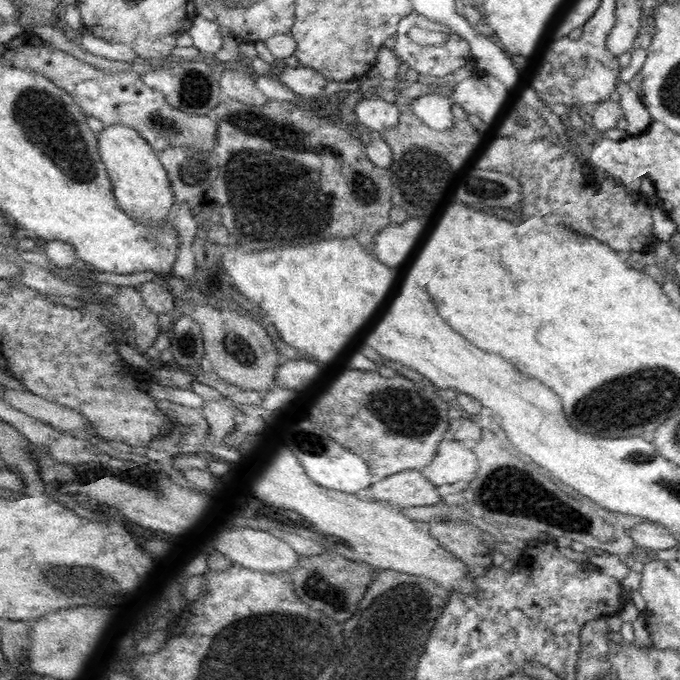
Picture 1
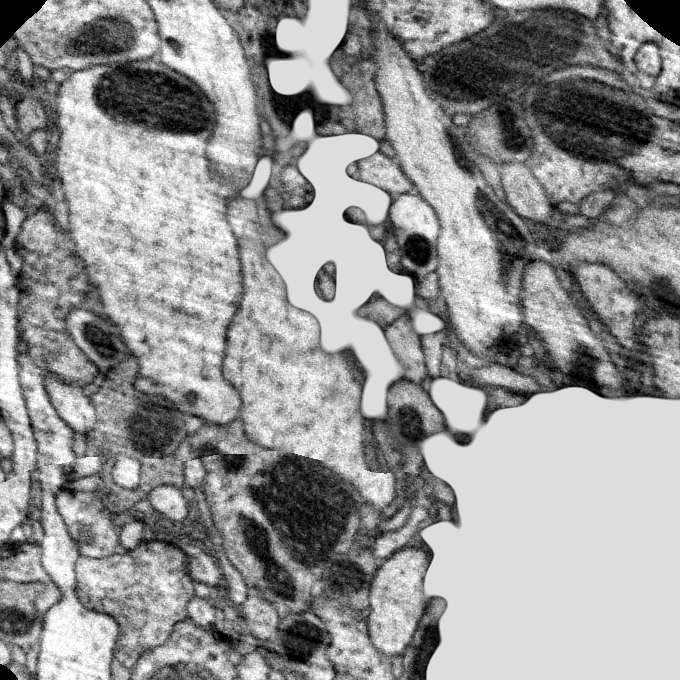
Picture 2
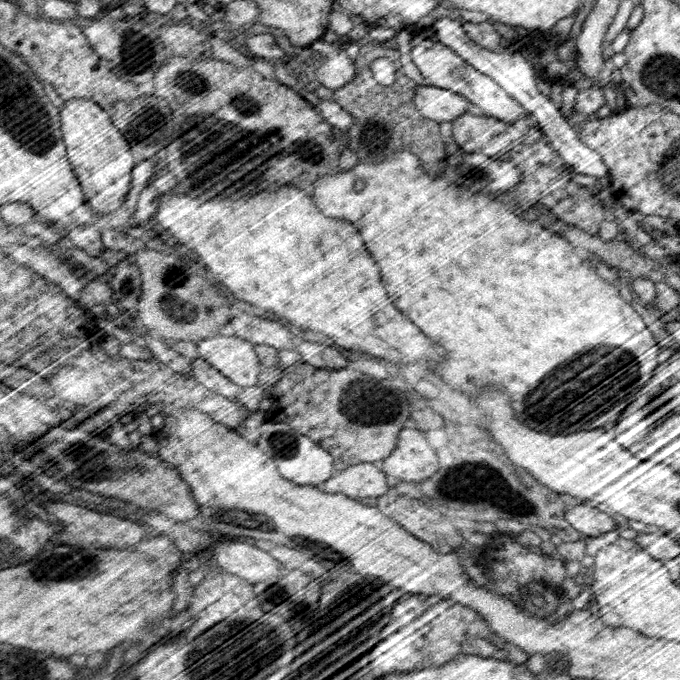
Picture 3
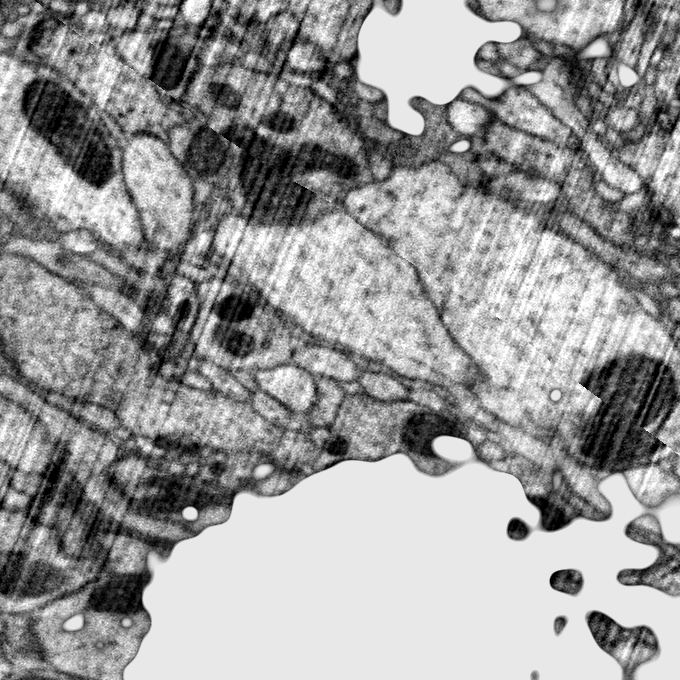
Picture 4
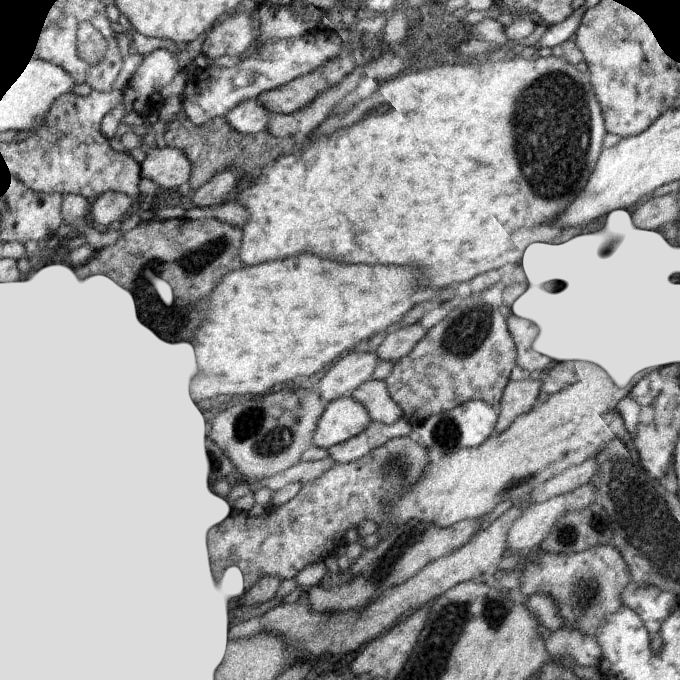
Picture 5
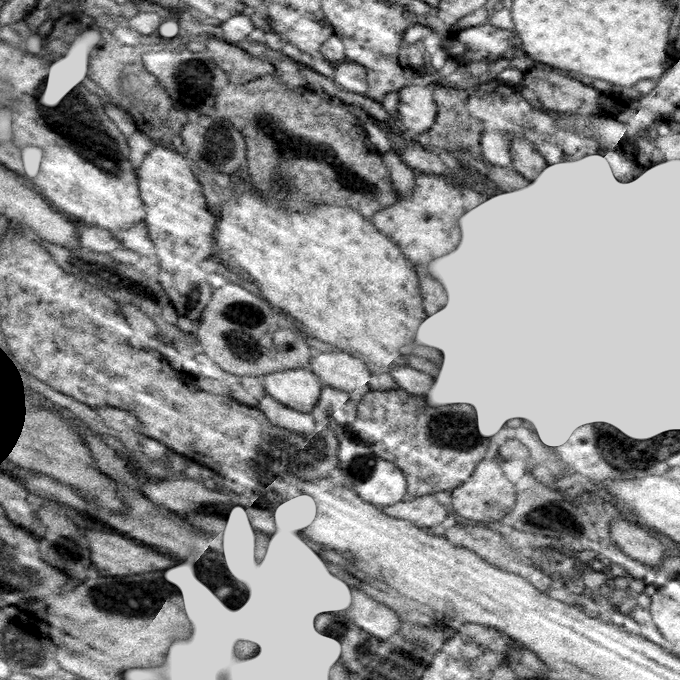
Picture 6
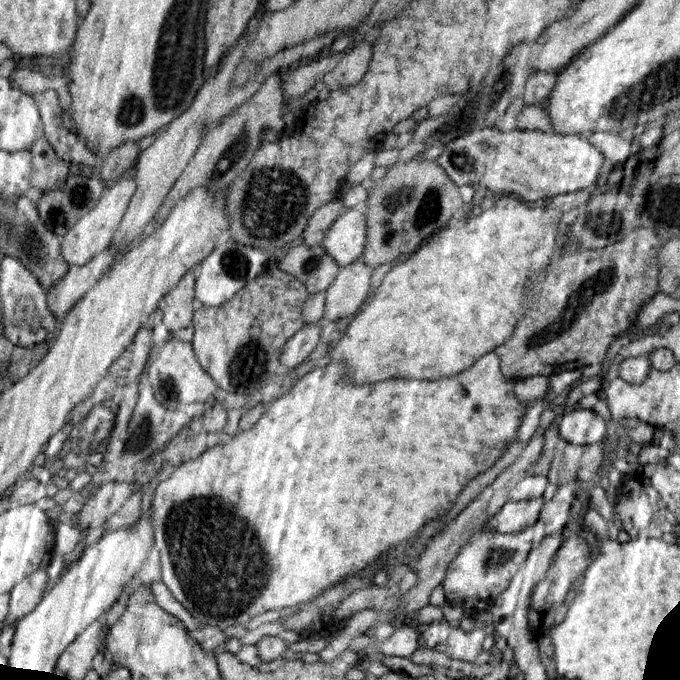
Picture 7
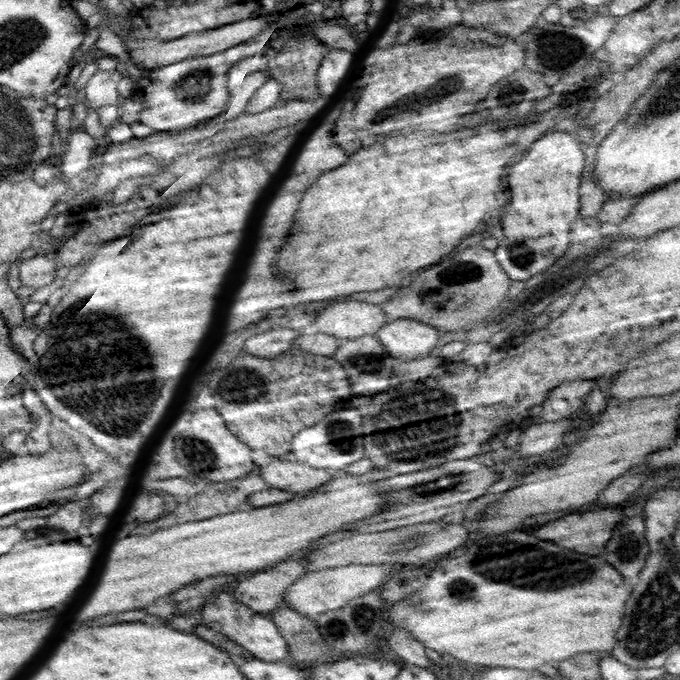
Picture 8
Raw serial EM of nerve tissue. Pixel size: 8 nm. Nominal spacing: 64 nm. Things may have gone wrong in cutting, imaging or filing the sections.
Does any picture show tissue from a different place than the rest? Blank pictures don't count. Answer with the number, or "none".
none

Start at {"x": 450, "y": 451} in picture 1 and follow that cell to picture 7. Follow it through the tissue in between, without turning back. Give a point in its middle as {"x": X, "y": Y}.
{"x": 176, "y": 380}

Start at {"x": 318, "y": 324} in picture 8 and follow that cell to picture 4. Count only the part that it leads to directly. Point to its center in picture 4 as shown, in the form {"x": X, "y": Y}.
{"x": 335, "y": 363}

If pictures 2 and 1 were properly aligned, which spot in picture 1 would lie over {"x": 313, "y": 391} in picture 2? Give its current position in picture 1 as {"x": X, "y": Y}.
{"x": 329, "y": 313}

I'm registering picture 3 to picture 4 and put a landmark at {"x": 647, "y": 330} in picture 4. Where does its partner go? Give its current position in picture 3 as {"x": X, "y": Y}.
{"x": 613, "y": 314}

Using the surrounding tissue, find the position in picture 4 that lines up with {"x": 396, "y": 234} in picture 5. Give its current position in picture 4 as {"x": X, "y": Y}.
{"x": 475, "y": 321}

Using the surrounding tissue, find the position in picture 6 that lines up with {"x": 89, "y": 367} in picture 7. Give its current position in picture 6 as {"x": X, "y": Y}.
{"x": 499, "y": 585}

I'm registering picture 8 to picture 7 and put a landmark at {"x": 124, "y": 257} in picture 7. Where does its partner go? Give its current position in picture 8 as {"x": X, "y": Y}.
{"x": 318, "y": 546}

